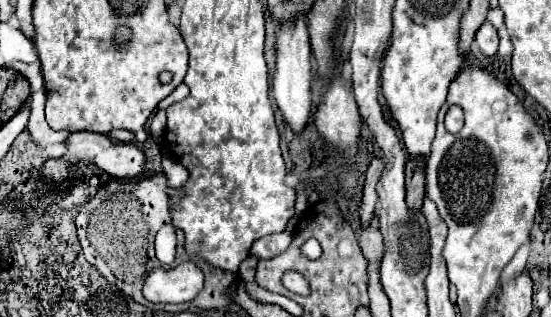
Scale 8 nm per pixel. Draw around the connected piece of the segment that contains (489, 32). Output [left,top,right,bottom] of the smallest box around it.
[476,23,498,57]

